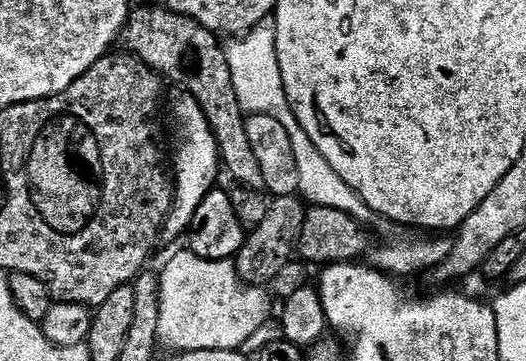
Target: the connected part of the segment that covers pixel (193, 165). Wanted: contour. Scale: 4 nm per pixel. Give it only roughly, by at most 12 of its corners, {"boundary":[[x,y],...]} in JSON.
{"boundary":[[178,94],[174,206],[165,235],[187,231],[215,187],[218,143],[196,98]]}

